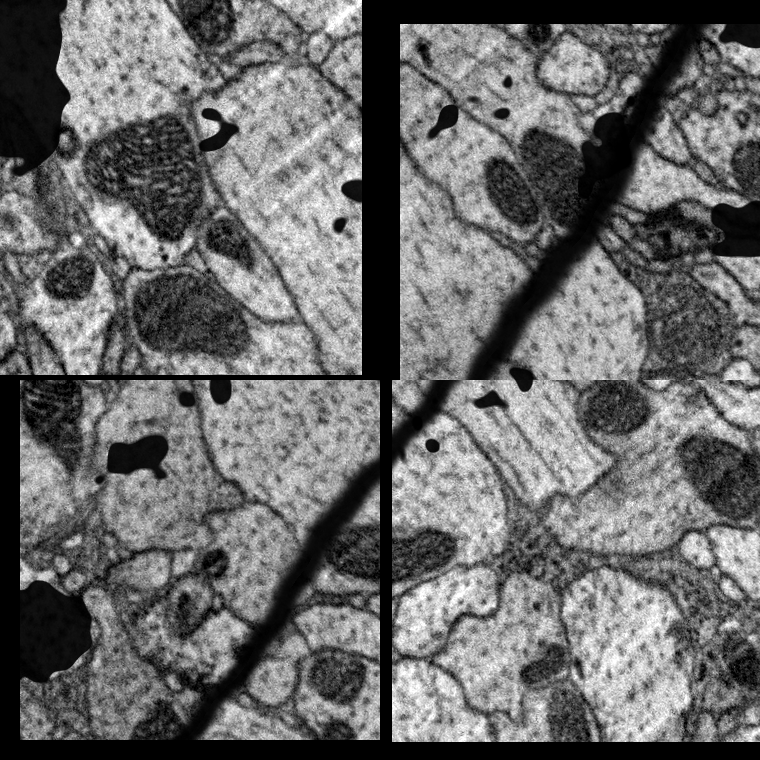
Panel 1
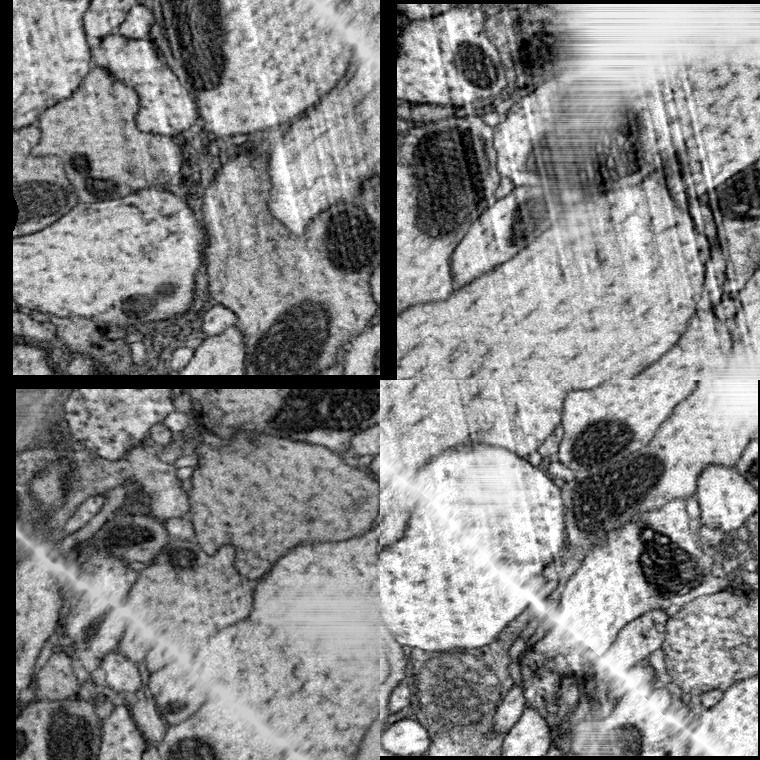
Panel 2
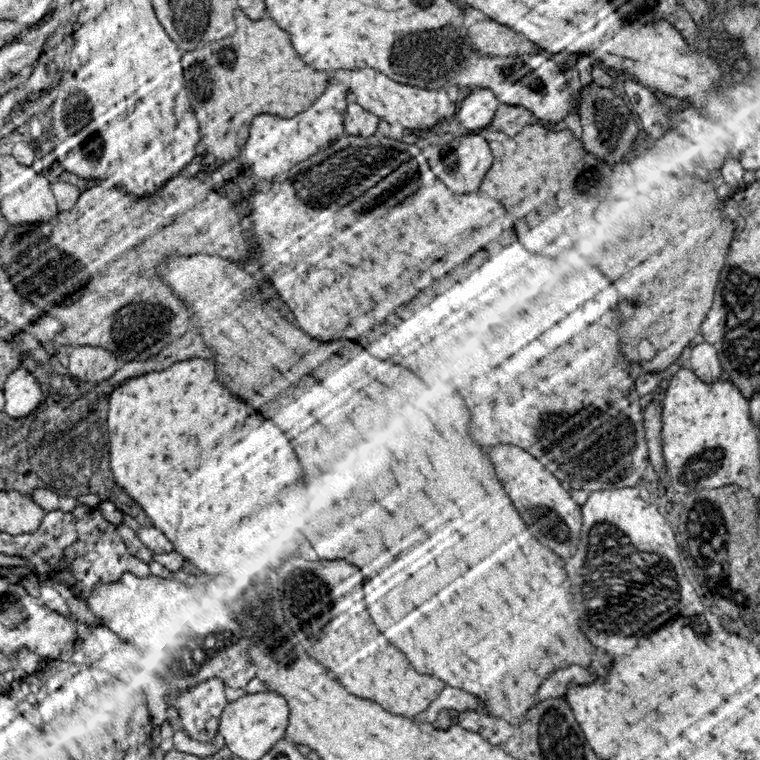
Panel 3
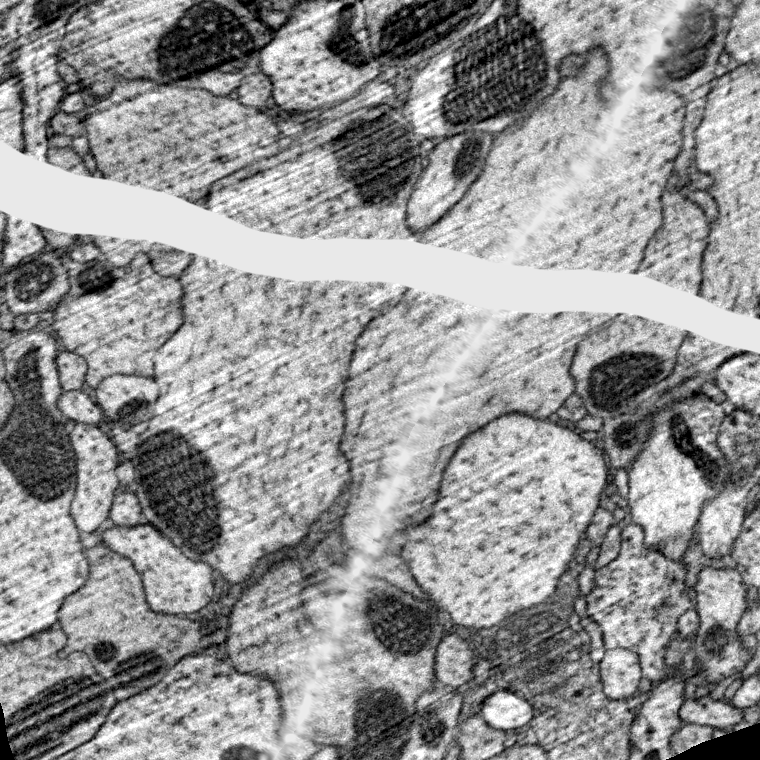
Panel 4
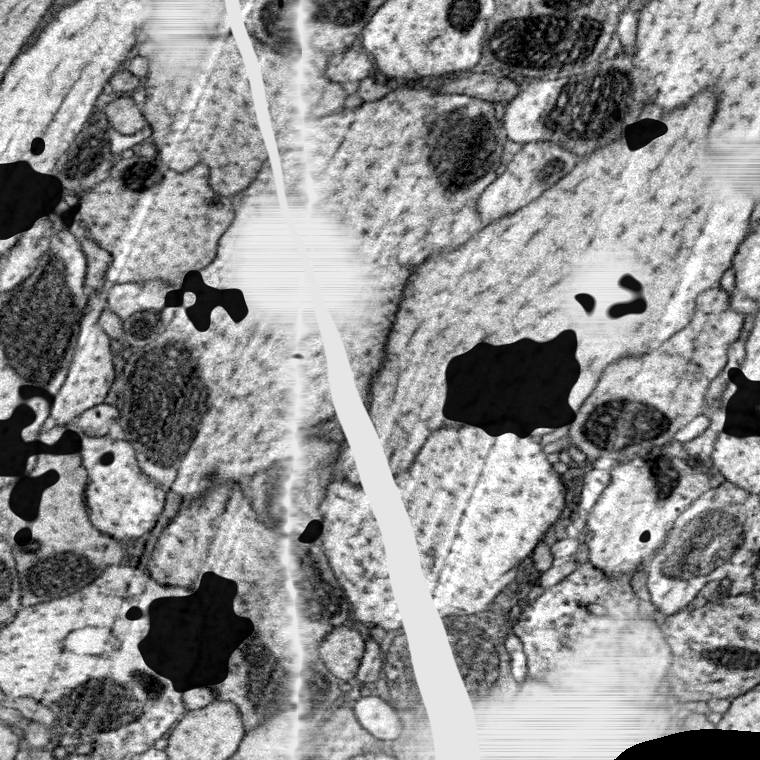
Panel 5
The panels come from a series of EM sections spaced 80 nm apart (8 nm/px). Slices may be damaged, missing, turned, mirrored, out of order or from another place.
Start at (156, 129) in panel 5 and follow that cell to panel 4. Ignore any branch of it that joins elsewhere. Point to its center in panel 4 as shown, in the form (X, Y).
(151, 142)

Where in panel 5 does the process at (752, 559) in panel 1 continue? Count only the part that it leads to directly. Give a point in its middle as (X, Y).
(203, 739)

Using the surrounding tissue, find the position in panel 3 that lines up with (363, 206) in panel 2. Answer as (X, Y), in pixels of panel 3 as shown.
(170, 342)

